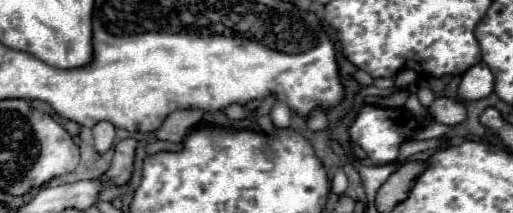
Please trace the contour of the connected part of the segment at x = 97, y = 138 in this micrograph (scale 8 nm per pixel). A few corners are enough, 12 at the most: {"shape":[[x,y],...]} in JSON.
{"shape":[[110,122],[94,128],[94,152],[104,154],[114,146],[116,128]]}

